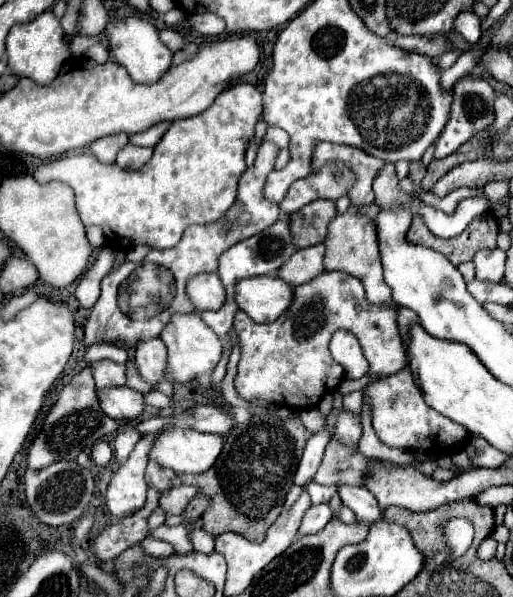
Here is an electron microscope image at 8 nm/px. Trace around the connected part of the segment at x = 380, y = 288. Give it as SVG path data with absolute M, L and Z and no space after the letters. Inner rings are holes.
M348 210L344 214L334 216L322 244L326 246L326 252L324 252L324 268L326 270L344 270L344 272L360 278L366 288L366 298L374 304L392 302L390 288L384 284L384 278L382 278L376 226L372 224L372 220L368 220L368 216L360 216L360 212L356 212L356 210Z

